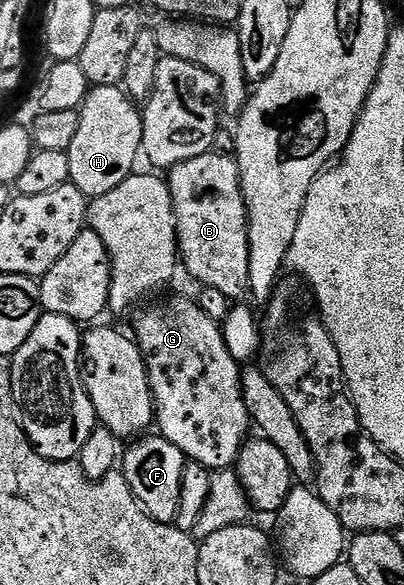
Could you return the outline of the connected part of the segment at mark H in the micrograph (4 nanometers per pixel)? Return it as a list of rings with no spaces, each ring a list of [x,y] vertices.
[[[92,87],[83,99],[83,107],[79,109],[81,126],[77,126],[77,135],[73,137],[73,146],[66,152],[69,158],[70,183],[77,186],[84,196],[94,198],[101,194],[109,194],[113,186],[121,186],[136,171],[135,159],[138,161],[143,147],[143,114],[136,101],[127,95],[122,87]]]

